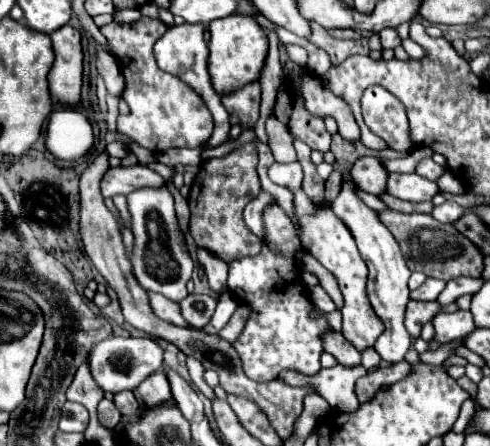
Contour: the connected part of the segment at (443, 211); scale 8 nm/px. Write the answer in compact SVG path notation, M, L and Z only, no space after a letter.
M447 200L441 206L435 206L435 210L431 212L431 216L443 224L455 224L463 214L465 210L457 202L451 202L451 200Z

